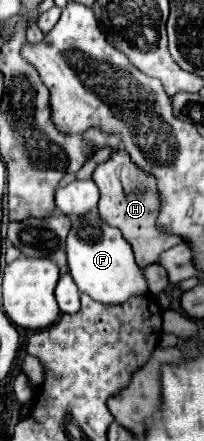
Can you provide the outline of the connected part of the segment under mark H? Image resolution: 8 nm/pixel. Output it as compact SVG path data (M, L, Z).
M118 150L112 154L110 160L102 162L96 170L92 180L96 182L96 186L100 188L100 202L98 202L98 210L100 210L100 218L110 224L120 228L122 236L126 238L126 242L132 246L134 256L136 256L136 264L150 266L158 260L158 256L176 246L182 244L180 236L174 234L166 234L160 232L156 228L156 216L158 216L158 206L160 206L160 198L158 198L158 190L156 190L156 180L138 170L132 160L128 158L126 150Z

